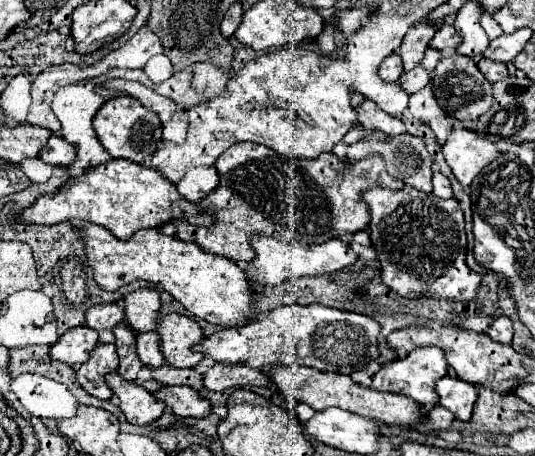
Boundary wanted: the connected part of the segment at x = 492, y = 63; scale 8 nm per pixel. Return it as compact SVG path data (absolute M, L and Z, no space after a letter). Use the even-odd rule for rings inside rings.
M481 58L477 66L479 66L479 70L485 74L485 78L489 78L489 82L497 82L497 80L509 76L509 72L507 72L507 64L505 64L505 62L497 62L497 60L489 60L489 58Z

